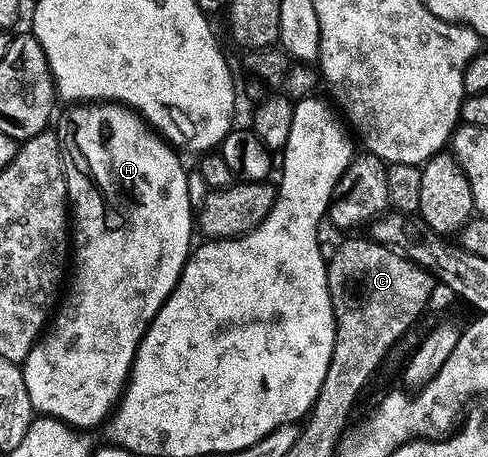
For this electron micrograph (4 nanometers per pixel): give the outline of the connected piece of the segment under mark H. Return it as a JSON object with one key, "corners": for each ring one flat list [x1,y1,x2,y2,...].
{"corners":[[79,103,68,109,71,110,64,115,63,122,59,126,57,125,57,132,63,148,65,171,67,172,69,213,73,218,73,277,75,273,75,282,72,285,70,282,65,300,58,306,45,336,35,346,29,359,23,362,22,369,25,384,32,399,32,407,36,414,55,417,58,421,70,425,72,429,91,431,87,429,95,429,98,425,99,428,106,426,119,402,123,399,123,390,127,388,127,382,131,379,131,368,135,365,137,351,141,347,153,319,157,319,161,307,173,295,183,274,183,269,187,266,187,261,192,255,191,236,196,236,197,233,197,217,193,212,189,195,189,183,192,178,187,174,186,167,183,166,182,159,184,160,184,158,172,146,168,145,162,136,152,129,134,109,128,109,126,105,118,103]]}

